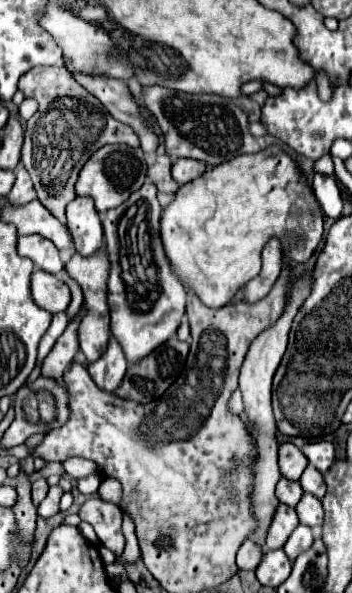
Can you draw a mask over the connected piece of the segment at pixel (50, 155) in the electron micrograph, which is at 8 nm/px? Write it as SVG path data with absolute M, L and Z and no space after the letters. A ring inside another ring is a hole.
M35 66L19 80L19 90L39 102L39 110L25 122L21 162L27 168L39 202L65 224L65 206L75 198L75 182L93 152L105 144L139 146L135 130L115 120L103 104L83 90L63 66Z

